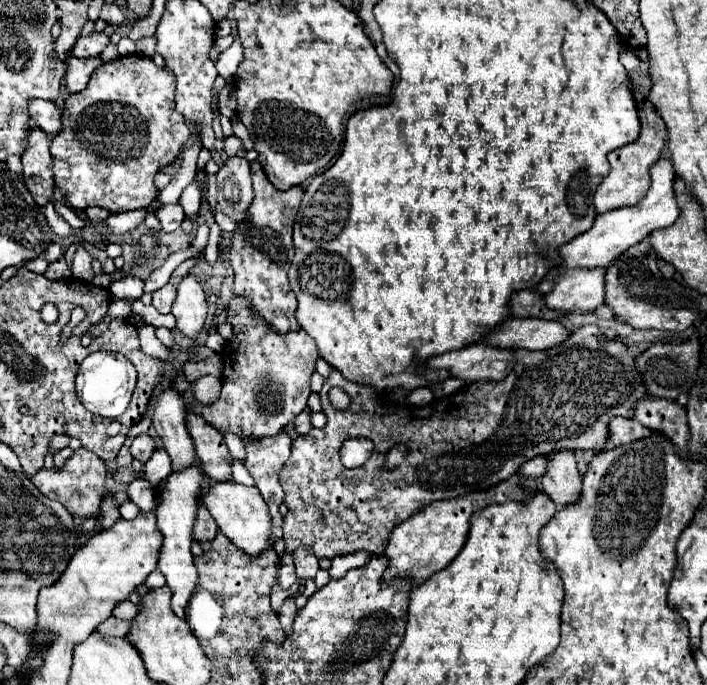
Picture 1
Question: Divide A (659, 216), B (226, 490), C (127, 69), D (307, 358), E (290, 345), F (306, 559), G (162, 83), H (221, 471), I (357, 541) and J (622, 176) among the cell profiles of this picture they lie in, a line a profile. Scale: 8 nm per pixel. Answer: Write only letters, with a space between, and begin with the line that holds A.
A
B
C G
D E
F
H
I
J

